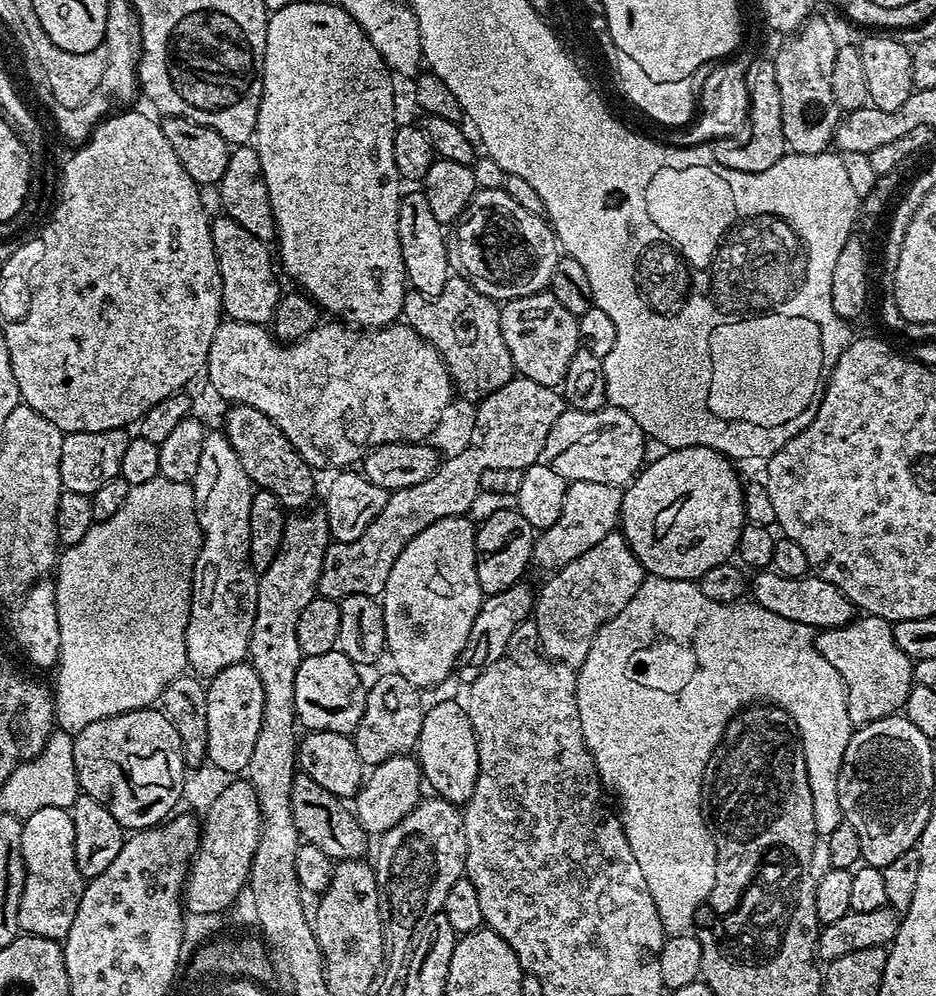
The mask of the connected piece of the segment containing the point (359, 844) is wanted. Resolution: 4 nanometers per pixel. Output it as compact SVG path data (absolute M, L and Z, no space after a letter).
M297 771L291 784L290 804L295 828L305 843L317 846L318 850L336 862L363 859L366 856L370 836L355 811L349 805L347 807L341 797L314 782L305 771Z

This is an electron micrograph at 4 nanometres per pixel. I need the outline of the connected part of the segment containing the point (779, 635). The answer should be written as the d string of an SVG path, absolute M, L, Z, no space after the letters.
M648 576L642 582L638 594L626 602L626 606L614 618L610 618L598 630L592 639L590 654L586 654L586 662L582 662L576 672L576 697L578 698L578 718L582 718L582 738L584 745L596 763L596 773L600 775L601 785L605 789L613 788L620 799L619 811L624 821L624 833L630 842L630 850L634 850L634 858L638 858L638 866L642 870L642 878L646 878L646 886L650 890L650 898L654 898L654 906L658 906L658 918L662 918L665 933L684 934L689 931L692 923L695 925L696 911L707 901L710 890L714 886L716 873L716 847L712 841L712 829L704 814L704 771L708 760L716 752L720 739L728 723L737 712L763 702L772 706L782 702L782 707L796 724L800 734L800 745L806 758L806 774L810 778L810 794L814 798L814 818L816 830L821 837L827 838L830 833L844 820L844 815L838 802L838 774L842 770L842 758L846 754L846 746L850 742L854 725L850 722L848 713L848 691L834 666L822 658L816 648L816 636L810 626L802 622L790 622L790 618L782 618L779 614L763 611L754 602L737 602L723 604L714 602L702 594L699 583L690 580L667 580L657 576Z

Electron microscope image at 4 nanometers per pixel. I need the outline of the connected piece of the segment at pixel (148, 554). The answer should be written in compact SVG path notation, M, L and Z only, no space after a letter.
M158 475L150 478L150 482L131 485L126 494L126 502L122 502L118 514L111 518L98 520L86 530L82 542L74 542L74 546L64 548L59 553L58 563L54 569L56 585L56 613L58 614L58 634L60 635L60 659L54 669L54 699L56 701L55 727L62 732L73 734L86 730L90 722L98 722L102 718L110 718L118 714L126 714L130 710L151 708L159 701L162 690L174 682L174 678L185 675L188 668L186 654L186 626L190 618L192 605L192 571L200 553L200 523L196 521L196 507L192 497L192 485L189 482L170 482L170 478Z

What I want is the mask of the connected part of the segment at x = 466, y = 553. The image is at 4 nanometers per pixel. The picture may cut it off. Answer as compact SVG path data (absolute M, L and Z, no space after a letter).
M447 516L434 522L434 526L426 526L426 530L398 554L398 562L390 569L390 578L386 578L382 593L386 652L389 657L392 655L391 667L421 690L432 688L453 675L456 659L466 646L466 638L470 638L470 626L474 626L474 618L478 618L482 593L476 573L476 530L477 525L468 516Z

